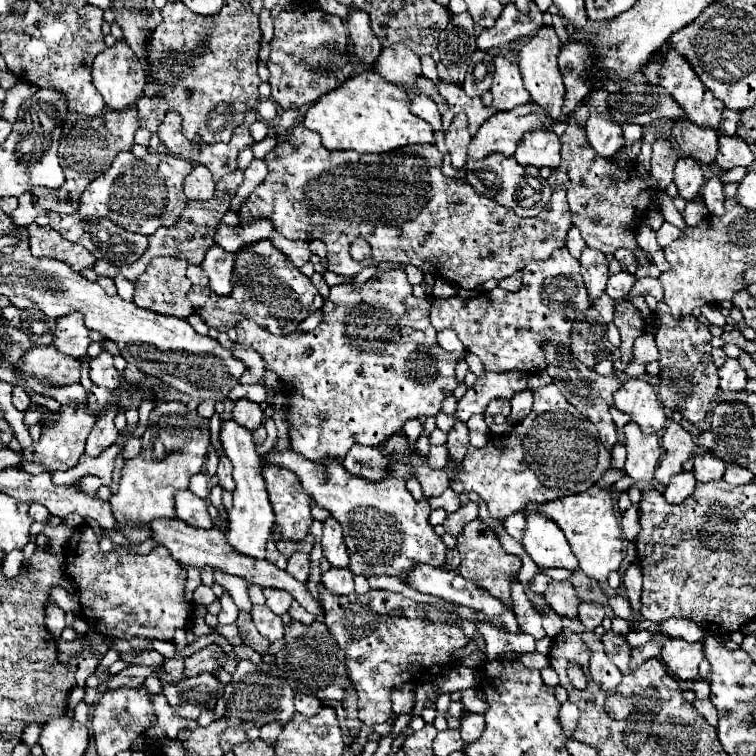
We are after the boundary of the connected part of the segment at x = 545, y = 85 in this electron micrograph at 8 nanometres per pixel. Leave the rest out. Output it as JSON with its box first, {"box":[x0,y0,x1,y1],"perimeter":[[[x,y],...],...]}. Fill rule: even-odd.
{"box":[520,26,564,120],"perimeter":[[[542,26],[538,34],[520,50],[520,72],[524,78],[524,86],[536,102],[552,120],[562,118],[562,104],[564,104],[564,80],[558,68],[558,54],[562,50],[562,42],[556,36],[552,26]]]}

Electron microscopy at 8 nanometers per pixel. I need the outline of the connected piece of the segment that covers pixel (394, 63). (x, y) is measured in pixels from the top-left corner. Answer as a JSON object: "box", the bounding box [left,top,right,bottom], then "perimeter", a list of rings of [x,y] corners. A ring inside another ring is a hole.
{"box":[374,44,420,84],"perimeter":[[[404,44],[386,46],[382,48],[374,70],[392,84],[414,84],[420,76],[420,58]]]}

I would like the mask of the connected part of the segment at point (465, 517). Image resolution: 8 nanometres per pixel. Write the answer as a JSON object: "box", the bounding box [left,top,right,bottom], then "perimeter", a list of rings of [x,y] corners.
{"box":[444,510,478,536],"perimeter":[[[458,510],[454,514],[448,514],[446,522],[444,522],[444,530],[452,536],[458,536],[464,528],[466,522],[472,522],[478,516],[478,510]]]}

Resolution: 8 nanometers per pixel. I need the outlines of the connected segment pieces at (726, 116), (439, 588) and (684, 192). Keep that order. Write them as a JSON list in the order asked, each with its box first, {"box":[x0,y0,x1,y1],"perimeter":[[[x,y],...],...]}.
[{"box":[722,108,740,136],"perimeter":[[[726,108],[722,112],[722,132],[734,136],[736,134],[736,128],[738,128],[738,120],[740,120],[740,112]]]},{"box":[402,564,520,634],"perimeter":[[[420,564],[420,566],[412,568],[412,570],[402,578],[402,582],[406,582],[406,584],[412,586],[412,588],[416,588],[418,592],[432,594],[432,596],[444,598],[446,602],[460,604],[460,606],[468,606],[468,608],[472,608],[472,610],[484,612],[488,618],[498,620],[498,622],[500,622],[508,632],[512,632],[512,634],[518,634],[518,632],[520,632],[520,628],[518,628],[518,624],[516,624],[516,618],[514,618],[514,612],[508,610],[508,608],[504,606],[504,602],[500,602],[498,598],[490,596],[486,590],[480,590],[480,586],[476,586],[476,582],[462,578],[458,572],[434,568],[434,566],[430,566],[430,564]]]},{"box":[674,158,706,200],"perimeter":[[[680,158],[676,164],[676,178],[674,178],[680,196],[684,200],[692,200],[706,182],[702,166],[694,158]]]}]

